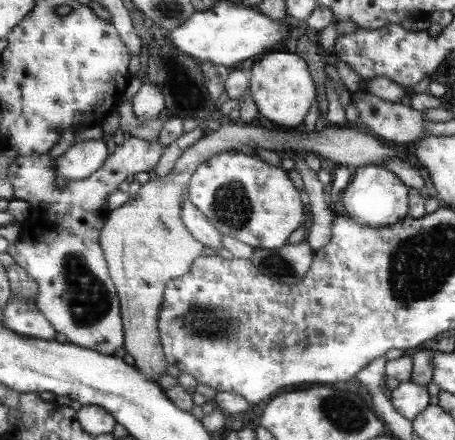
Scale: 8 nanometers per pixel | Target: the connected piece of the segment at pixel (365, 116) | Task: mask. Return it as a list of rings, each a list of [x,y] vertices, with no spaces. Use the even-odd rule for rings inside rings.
[[[365,90],[354,98],[358,110],[357,123],[378,135],[382,141],[406,144],[416,143],[428,135],[424,127],[423,115],[403,103],[381,100]]]

